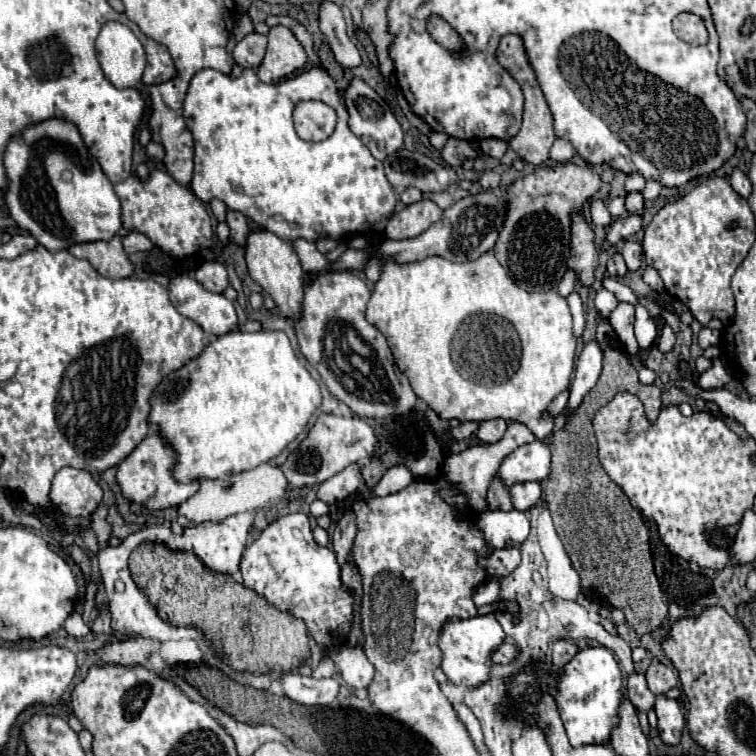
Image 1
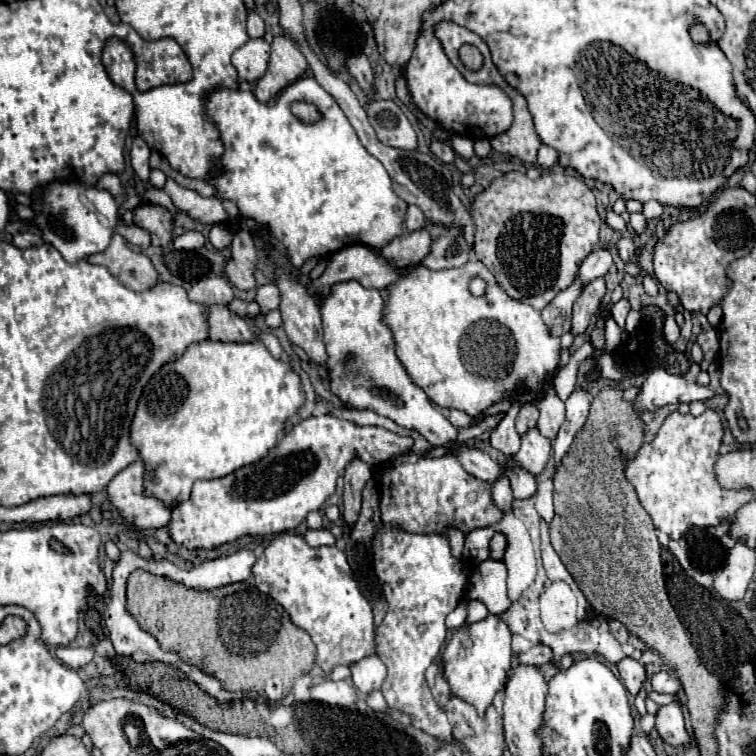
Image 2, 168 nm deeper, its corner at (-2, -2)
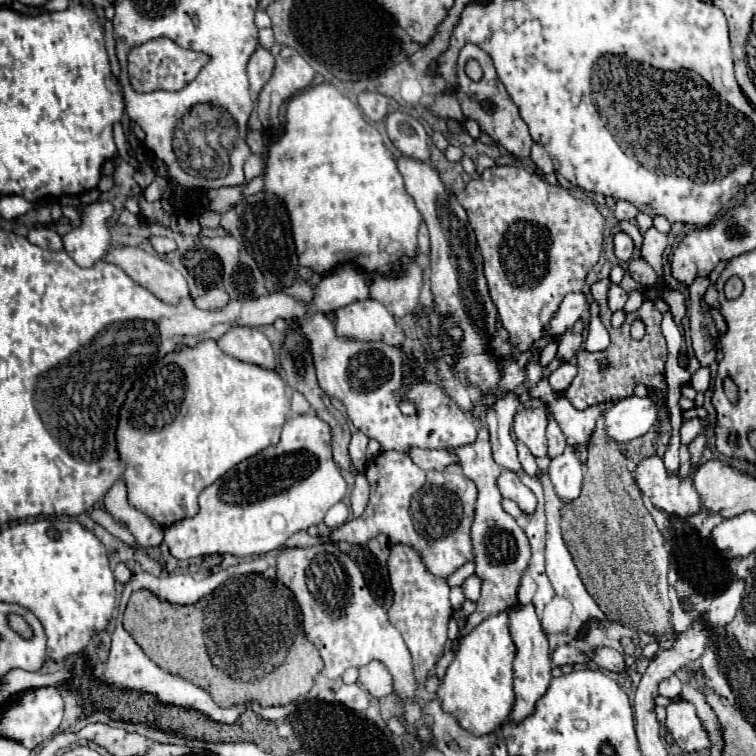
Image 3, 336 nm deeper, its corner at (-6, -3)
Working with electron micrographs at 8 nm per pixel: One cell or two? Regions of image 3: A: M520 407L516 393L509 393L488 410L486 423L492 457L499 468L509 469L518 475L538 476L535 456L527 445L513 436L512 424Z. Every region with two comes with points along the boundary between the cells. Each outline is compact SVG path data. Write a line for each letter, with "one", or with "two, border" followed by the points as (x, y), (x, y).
A: two, border (516, 440), (517, 458), (522, 467), (523, 474)

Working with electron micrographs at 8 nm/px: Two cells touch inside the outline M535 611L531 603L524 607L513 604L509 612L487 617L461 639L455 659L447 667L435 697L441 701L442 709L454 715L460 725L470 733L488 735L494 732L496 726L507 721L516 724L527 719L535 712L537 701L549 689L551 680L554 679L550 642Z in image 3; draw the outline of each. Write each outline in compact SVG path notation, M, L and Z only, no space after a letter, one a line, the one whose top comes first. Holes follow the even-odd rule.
M529 603L524 607L513 604L508 612L510 635L516 648L515 658L512 663L515 701L513 708L511 708L509 721L515 724L533 715L537 701L543 697L549 689L551 680L554 679L552 676L553 664L550 658L549 638L545 636L535 611L534 605Z
M508 612L498 613L487 617L465 634L435 694L443 710L454 715L467 731L478 736L488 735L496 726L509 721L514 705L512 663L516 648L509 622Z

